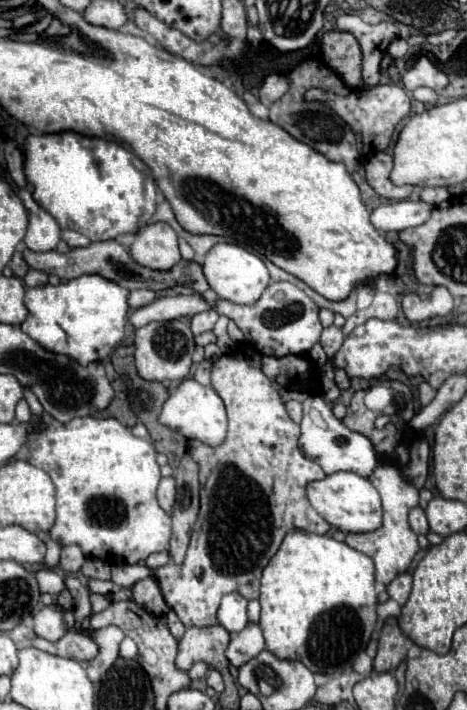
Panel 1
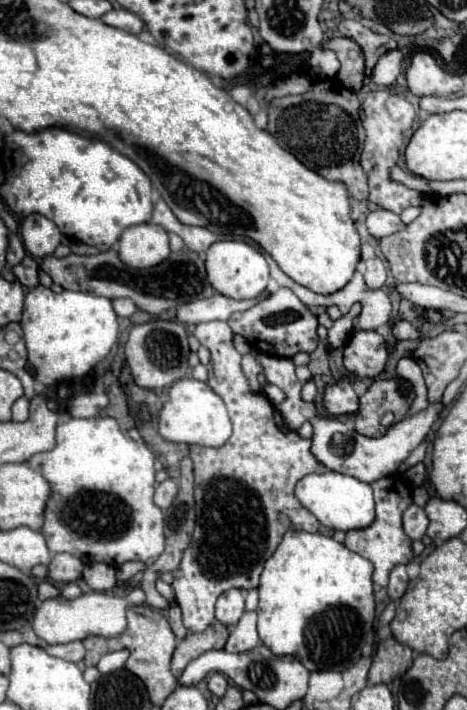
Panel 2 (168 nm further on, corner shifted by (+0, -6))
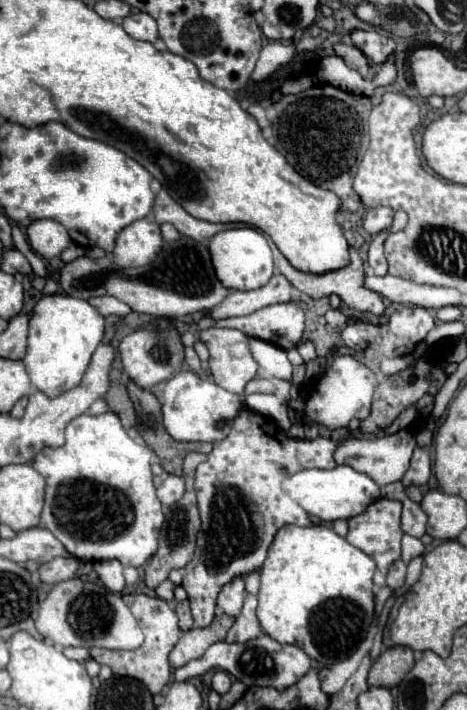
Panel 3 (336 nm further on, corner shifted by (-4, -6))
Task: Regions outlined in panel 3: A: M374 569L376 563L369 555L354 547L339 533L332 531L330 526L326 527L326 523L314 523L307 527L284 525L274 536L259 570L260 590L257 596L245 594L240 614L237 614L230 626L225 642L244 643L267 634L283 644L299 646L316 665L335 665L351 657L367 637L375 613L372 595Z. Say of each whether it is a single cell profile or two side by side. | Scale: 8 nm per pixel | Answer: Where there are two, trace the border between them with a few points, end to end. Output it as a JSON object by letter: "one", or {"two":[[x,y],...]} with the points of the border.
{"A":{"two":[[257,596],[255,615],[263,633]]}}

